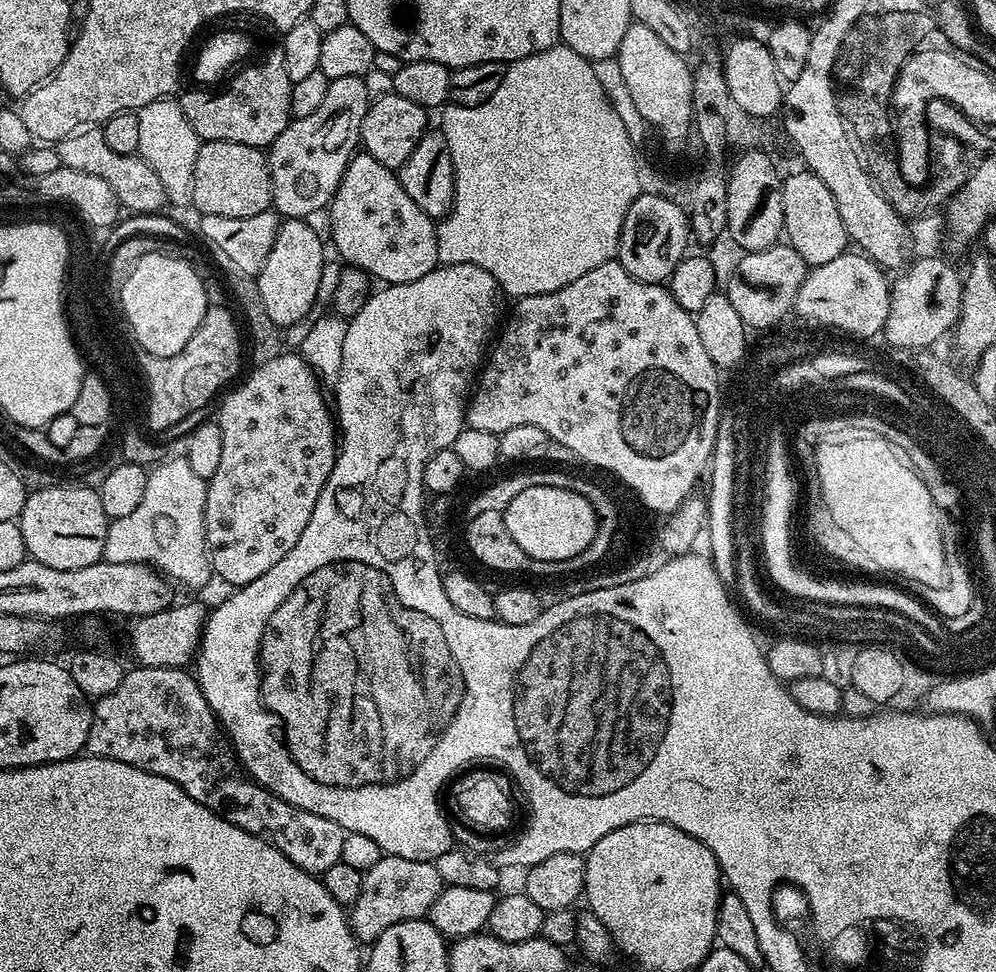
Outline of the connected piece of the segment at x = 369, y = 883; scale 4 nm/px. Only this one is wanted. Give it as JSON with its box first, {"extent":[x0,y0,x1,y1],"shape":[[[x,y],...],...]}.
{"extent":[350,855,444,942],"shape":[[[381,855],[378,863],[364,873],[362,890],[350,905],[352,933],[357,941],[374,942],[383,932],[390,930],[390,926],[398,926],[398,922],[425,919],[434,898],[438,898],[444,887],[433,861]]]}

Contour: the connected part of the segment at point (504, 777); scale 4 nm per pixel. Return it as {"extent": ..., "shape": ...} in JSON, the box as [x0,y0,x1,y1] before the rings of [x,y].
{"extent":[446,766,522,836],"shape":[[[472,766],[451,781],[446,792],[446,808],[454,820],[456,815],[457,825],[465,824],[480,836],[500,836],[515,826],[520,808],[522,812],[522,800],[517,785],[507,772],[492,766]]]}

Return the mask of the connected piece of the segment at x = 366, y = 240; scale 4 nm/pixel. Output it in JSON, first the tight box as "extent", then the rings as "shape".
{"extent":[326,154,441,285],"shape":[[[357,154],[346,166],[342,182],[332,196],[326,217],[332,223],[332,244],[341,256],[345,265],[360,268],[369,277],[384,280],[385,285],[415,282],[430,274],[441,263],[438,254],[438,238],[436,237],[437,221],[422,214],[421,208],[415,204],[414,198],[406,194],[399,175],[393,169],[382,166],[378,158],[367,154]]]}

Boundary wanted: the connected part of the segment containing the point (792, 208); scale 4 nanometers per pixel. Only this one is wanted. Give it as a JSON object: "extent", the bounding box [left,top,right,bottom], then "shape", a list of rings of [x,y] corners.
{"extent":[782,170,849,266],"shape":[[[801,170],[793,176],[783,177],[782,210],[784,211],[783,235],[790,247],[804,259],[805,264],[809,266],[825,264],[841,256],[849,247],[848,231],[846,226],[842,226],[842,214],[838,214],[838,202],[834,202],[834,194],[830,194],[826,182],[822,182],[822,178],[818,178],[812,172]]]}

